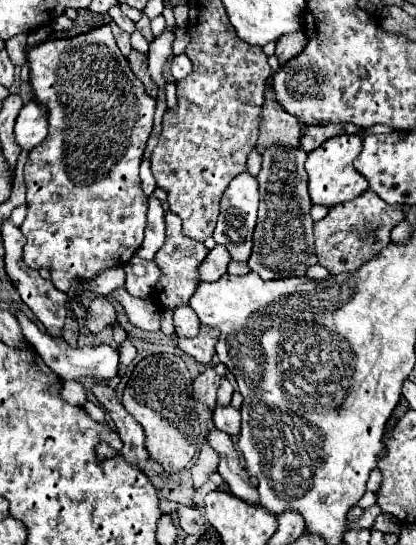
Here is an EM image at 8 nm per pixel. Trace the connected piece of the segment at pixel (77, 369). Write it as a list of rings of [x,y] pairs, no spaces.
[[[16,310],[16,320],[22,328],[22,334],[26,336],[26,340],[34,346],[34,350],[40,354],[40,358],[46,362],[46,366],[60,374],[60,378],[64,380],[76,380],[82,376],[90,376],[96,380],[112,380],[118,374],[118,352],[114,348],[110,348],[108,344],[100,344],[100,346],[84,346],[84,348],[74,348],[70,346],[62,336],[48,336],[48,332],[44,328],[40,328],[36,322],[32,322],[22,310]]]

